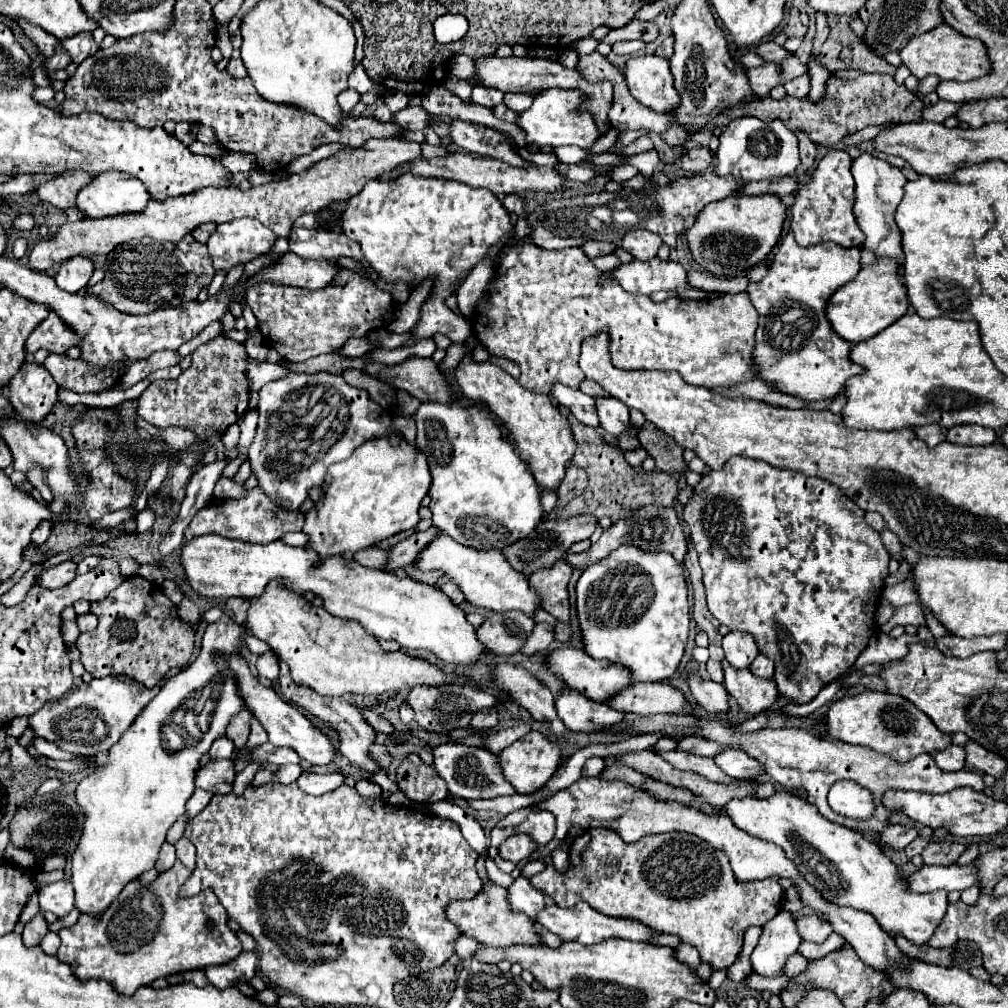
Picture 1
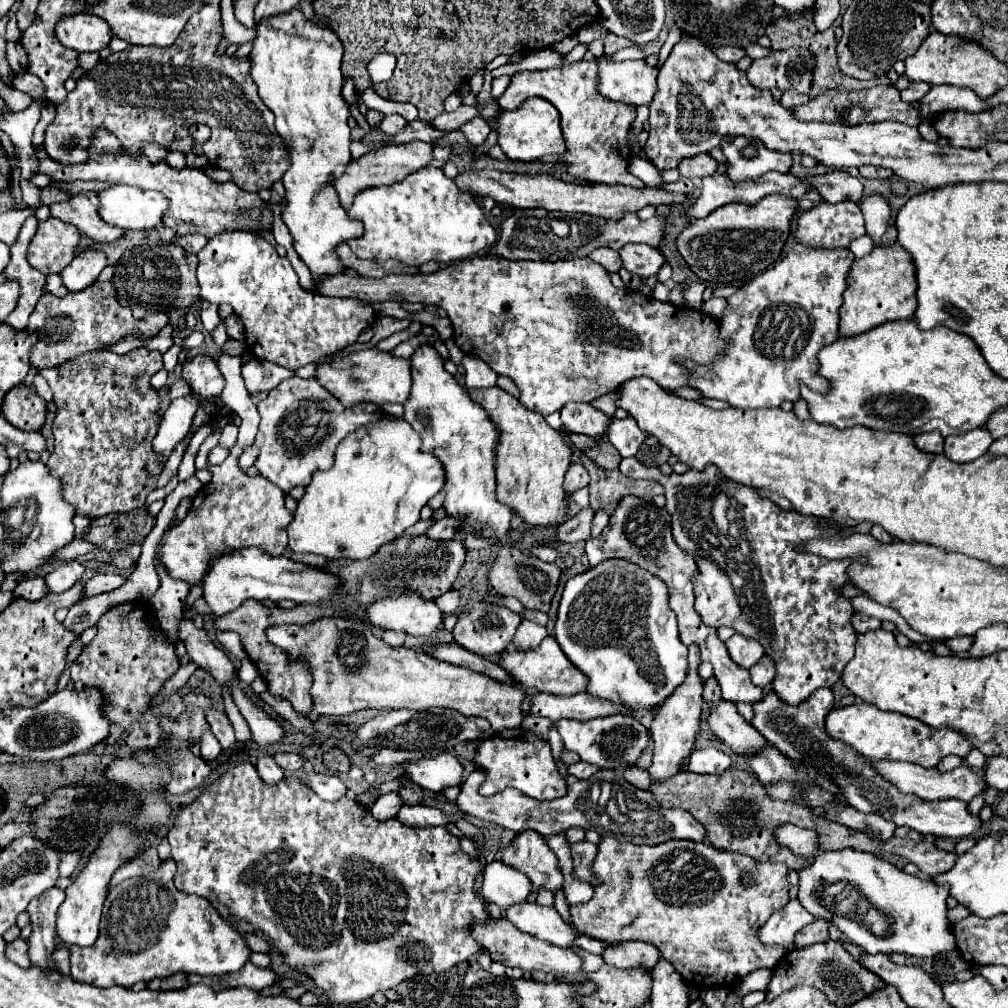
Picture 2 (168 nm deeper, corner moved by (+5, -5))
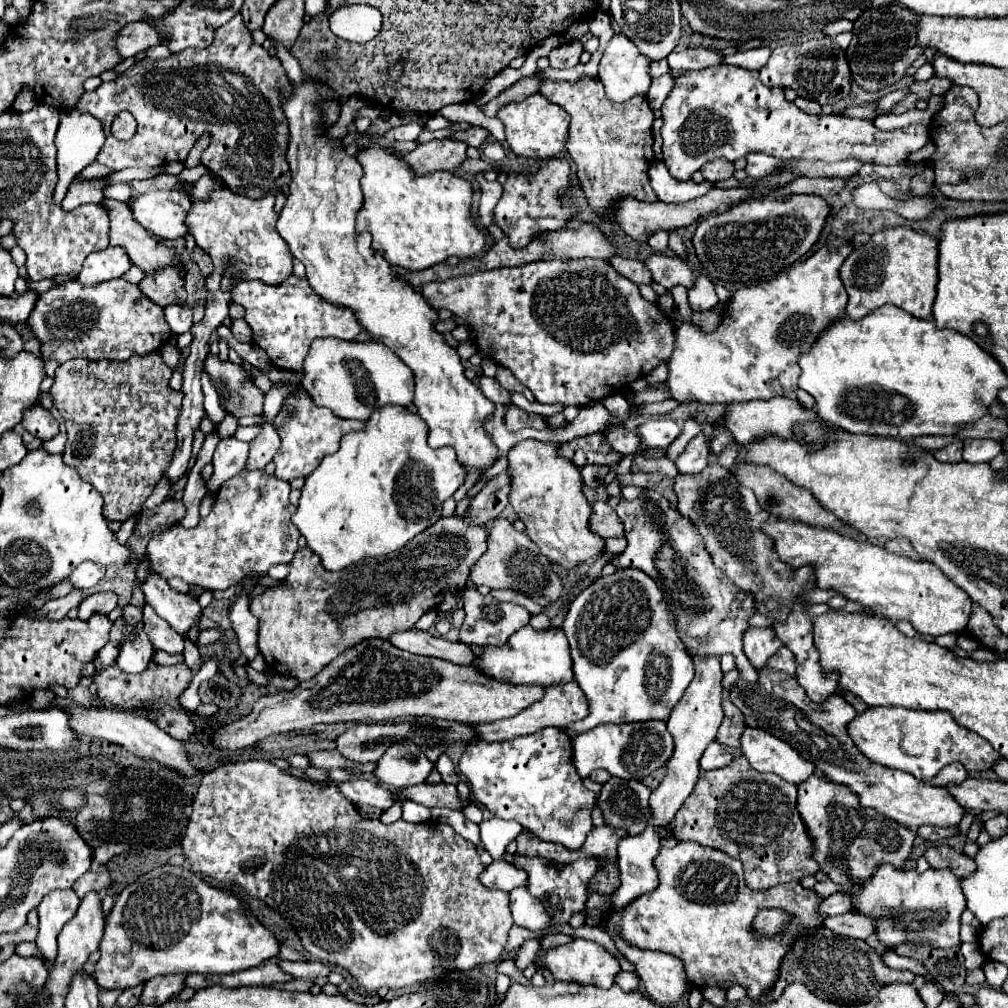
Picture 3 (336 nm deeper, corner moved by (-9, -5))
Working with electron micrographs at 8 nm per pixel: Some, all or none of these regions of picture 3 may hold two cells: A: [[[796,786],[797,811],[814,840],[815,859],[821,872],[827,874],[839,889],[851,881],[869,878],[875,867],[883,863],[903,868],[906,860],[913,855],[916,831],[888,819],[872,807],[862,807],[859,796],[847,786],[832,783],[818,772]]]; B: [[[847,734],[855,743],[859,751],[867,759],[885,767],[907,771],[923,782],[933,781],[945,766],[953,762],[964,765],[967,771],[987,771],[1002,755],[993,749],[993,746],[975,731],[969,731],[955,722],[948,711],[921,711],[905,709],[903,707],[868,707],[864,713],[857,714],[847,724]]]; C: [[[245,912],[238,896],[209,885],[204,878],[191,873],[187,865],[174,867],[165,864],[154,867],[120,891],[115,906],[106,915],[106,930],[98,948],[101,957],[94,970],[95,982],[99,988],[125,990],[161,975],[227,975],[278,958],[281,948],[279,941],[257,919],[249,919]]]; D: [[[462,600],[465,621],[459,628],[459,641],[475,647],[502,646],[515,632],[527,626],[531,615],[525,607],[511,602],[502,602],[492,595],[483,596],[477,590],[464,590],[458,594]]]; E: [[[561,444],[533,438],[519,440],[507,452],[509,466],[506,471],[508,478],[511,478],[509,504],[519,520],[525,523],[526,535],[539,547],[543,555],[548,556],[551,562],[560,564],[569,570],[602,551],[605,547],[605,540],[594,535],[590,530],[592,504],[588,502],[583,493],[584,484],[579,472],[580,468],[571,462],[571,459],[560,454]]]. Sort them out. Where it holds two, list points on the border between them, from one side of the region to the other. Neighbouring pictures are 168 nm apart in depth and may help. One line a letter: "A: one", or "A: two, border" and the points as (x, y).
A: one
B: one
C: one
D: one
E: one

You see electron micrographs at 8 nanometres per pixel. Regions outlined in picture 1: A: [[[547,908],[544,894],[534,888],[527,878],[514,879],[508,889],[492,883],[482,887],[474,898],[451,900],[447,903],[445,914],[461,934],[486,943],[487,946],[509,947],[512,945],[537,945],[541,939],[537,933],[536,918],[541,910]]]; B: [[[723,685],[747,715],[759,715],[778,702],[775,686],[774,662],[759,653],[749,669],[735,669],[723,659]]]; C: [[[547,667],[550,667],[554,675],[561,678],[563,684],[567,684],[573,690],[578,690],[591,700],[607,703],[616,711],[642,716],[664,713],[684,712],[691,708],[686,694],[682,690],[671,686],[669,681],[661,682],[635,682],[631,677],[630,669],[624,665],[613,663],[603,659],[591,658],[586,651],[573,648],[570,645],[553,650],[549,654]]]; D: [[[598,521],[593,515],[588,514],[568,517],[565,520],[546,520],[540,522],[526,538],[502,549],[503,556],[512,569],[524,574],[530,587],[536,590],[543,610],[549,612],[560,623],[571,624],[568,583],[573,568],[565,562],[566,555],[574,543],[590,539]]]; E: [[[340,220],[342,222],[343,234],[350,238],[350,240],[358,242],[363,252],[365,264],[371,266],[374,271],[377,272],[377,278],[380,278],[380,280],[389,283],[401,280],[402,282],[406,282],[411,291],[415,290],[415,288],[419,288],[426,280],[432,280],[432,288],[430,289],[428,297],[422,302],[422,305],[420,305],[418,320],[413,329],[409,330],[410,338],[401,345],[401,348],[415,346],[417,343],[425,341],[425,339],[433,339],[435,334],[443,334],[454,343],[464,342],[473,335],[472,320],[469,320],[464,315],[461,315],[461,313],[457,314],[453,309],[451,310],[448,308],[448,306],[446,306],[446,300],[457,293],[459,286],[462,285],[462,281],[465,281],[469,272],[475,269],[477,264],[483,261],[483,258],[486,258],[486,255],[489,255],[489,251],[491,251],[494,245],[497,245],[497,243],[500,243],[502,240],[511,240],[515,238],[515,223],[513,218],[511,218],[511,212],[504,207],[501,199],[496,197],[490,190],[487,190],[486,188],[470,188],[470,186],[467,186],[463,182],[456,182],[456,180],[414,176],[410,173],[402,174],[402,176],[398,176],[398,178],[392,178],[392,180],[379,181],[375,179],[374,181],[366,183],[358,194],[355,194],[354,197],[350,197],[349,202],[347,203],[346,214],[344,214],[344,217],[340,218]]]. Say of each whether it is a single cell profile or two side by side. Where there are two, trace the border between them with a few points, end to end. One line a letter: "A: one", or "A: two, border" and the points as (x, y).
A: two, border (507, 889), (506, 897), (509, 905), (515, 911), (525, 913), (535, 923)
B: two, border (748, 669), (758, 677), (772, 679)
C: two, border (634, 681), (623, 690), (620, 690), (607, 703)
D: two, border (564, 559), (558, 559), (550, 567), (537, 569), (527, 577)
E: one

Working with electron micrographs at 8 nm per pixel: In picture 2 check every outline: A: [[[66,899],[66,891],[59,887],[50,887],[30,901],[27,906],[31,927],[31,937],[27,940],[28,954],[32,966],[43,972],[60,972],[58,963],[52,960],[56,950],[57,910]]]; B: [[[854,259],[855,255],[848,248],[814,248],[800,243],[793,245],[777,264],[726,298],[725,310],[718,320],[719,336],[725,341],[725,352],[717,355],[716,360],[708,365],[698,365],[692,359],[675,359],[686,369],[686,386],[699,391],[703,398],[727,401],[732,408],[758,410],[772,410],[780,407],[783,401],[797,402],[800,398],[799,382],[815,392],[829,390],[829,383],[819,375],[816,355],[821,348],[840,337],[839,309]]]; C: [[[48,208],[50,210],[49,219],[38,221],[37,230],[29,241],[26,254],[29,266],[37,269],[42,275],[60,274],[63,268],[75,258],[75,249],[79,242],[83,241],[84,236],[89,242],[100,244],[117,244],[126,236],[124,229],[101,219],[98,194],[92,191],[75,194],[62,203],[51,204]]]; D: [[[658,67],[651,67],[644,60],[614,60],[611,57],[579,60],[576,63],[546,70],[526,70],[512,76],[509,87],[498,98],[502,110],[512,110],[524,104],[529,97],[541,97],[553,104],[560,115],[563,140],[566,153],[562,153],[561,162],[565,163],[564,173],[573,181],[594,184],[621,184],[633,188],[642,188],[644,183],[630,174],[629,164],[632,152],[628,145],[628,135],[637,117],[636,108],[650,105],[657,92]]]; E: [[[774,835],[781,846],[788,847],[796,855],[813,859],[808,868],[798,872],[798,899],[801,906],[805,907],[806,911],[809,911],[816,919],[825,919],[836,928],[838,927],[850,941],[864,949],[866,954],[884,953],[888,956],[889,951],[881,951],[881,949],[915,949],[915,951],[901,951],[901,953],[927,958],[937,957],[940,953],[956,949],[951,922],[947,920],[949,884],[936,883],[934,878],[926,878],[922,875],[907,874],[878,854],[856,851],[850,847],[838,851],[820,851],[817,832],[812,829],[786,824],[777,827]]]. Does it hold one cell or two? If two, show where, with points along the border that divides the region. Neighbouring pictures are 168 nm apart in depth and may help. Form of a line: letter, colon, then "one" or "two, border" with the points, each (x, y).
A: one
B: one
C: two, border (49, 216), (70, 222), (83, 236)
D: two, border (597, 59), (595, 73), (596, 90), (610, 100), (626, 102), (635, 108)
E: one

